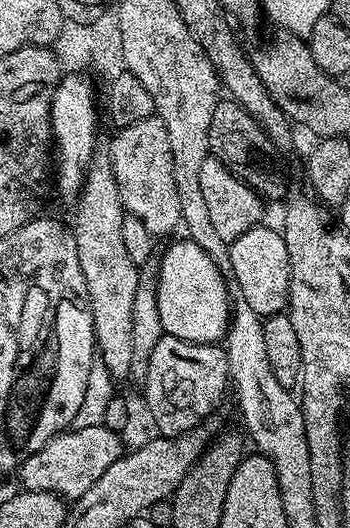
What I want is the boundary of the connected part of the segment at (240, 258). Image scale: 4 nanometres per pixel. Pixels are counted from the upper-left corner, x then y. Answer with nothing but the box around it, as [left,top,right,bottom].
[229,225,291,317]

